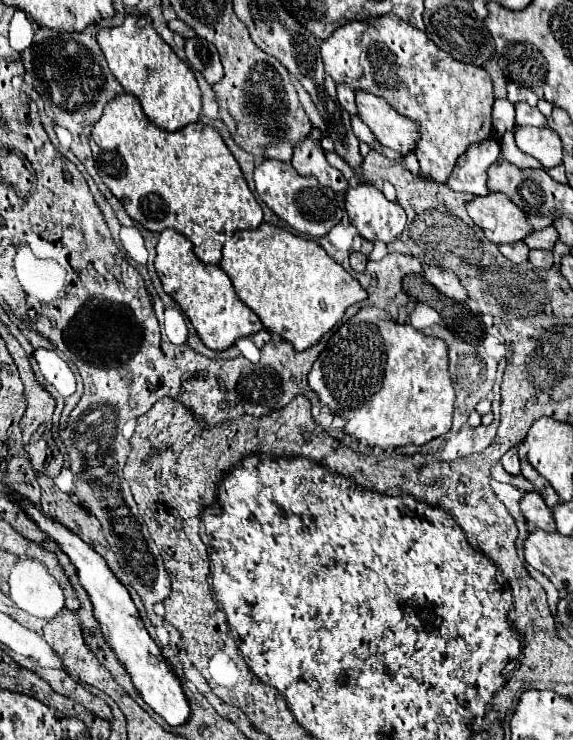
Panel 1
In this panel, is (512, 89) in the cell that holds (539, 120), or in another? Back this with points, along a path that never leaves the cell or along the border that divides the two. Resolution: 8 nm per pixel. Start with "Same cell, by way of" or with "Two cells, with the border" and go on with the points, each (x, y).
Two cells, with the border (514, 105), (516, 105), (516, 103), (519, 102), (526, 102), (527, 104), (529, 104), (529, 106), (537, 107)

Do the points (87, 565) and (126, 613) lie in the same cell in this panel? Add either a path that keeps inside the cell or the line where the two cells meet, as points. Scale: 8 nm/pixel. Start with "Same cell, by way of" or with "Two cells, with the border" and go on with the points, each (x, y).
Same cell, by way of (108, 589)

